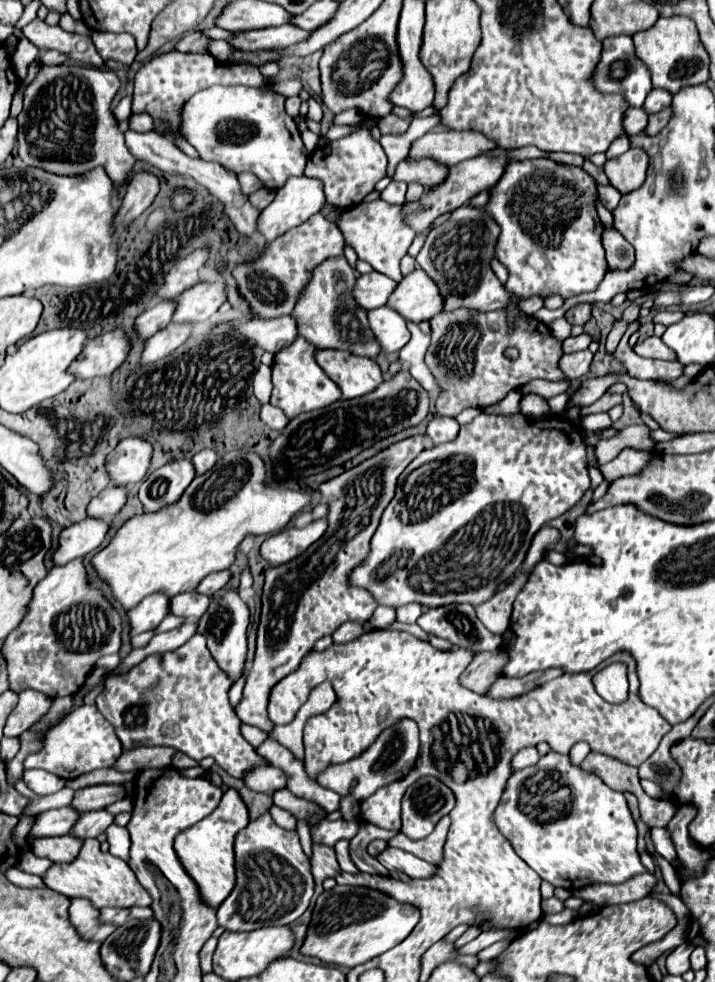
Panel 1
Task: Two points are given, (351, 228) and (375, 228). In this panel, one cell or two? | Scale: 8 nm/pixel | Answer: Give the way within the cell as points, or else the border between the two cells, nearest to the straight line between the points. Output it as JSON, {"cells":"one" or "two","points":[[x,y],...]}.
{"cells":"one","points":[[362,232]]}

